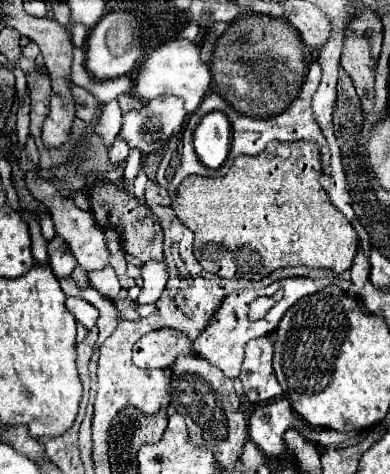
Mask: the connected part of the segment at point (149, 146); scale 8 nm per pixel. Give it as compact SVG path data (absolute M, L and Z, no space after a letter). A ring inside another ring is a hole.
M156 98L154 102L146 102L142 110L124 114L120 136L130 148L152 154L164 140L182 128L184 118L186 112L180 98Z

